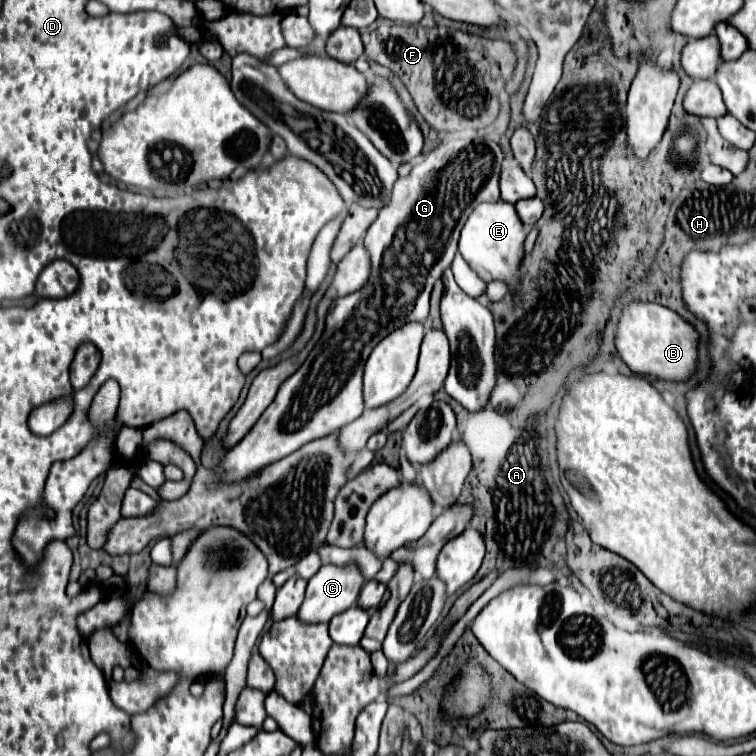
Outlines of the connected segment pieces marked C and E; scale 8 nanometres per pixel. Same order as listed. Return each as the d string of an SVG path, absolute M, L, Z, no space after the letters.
M322 566L308 582L306 586L306 596L304 602L296 614L296 618L304 624L320 624L320 622L330 622L332 616L348 610L360 594L360 588L364 584L362 574L358 572L356 566L346 566L346 568L336 568L336 566Z
M484 202L478 204L472 214L468 216L462 234L460 234L460 242L458 242L458 250L464 256L464 260L486 280L506 280L510 286L510 290L514 292L518 286L518 278L520 278L520 260L522 260L522 246L524 246L524 238L526 238L526 230L514 210L512 204L508 202Z

